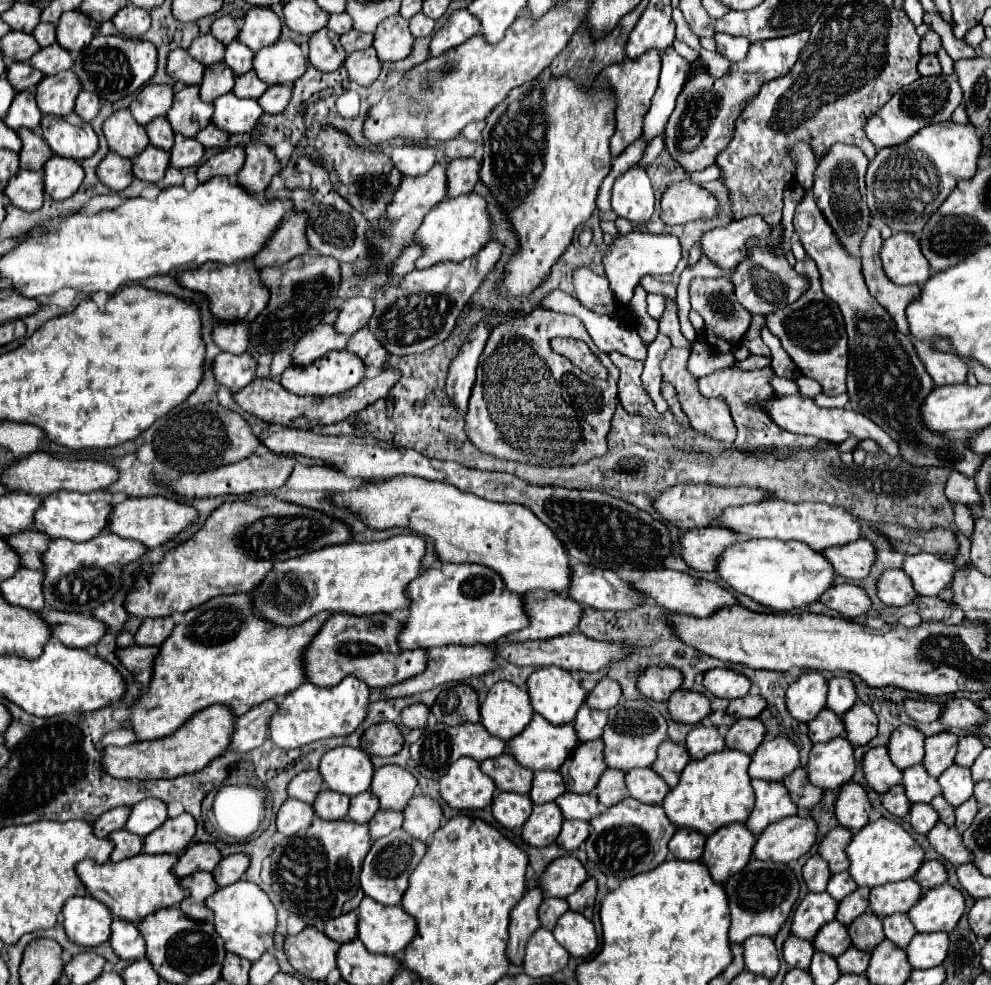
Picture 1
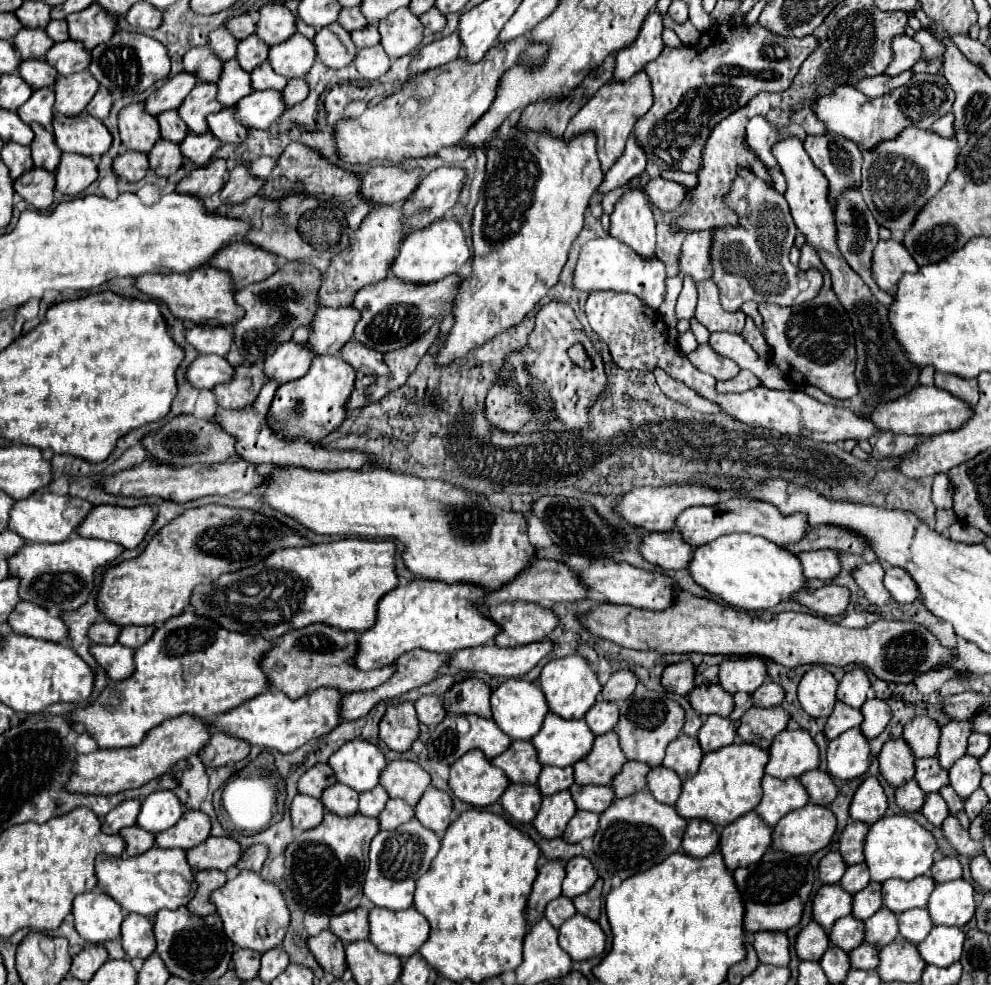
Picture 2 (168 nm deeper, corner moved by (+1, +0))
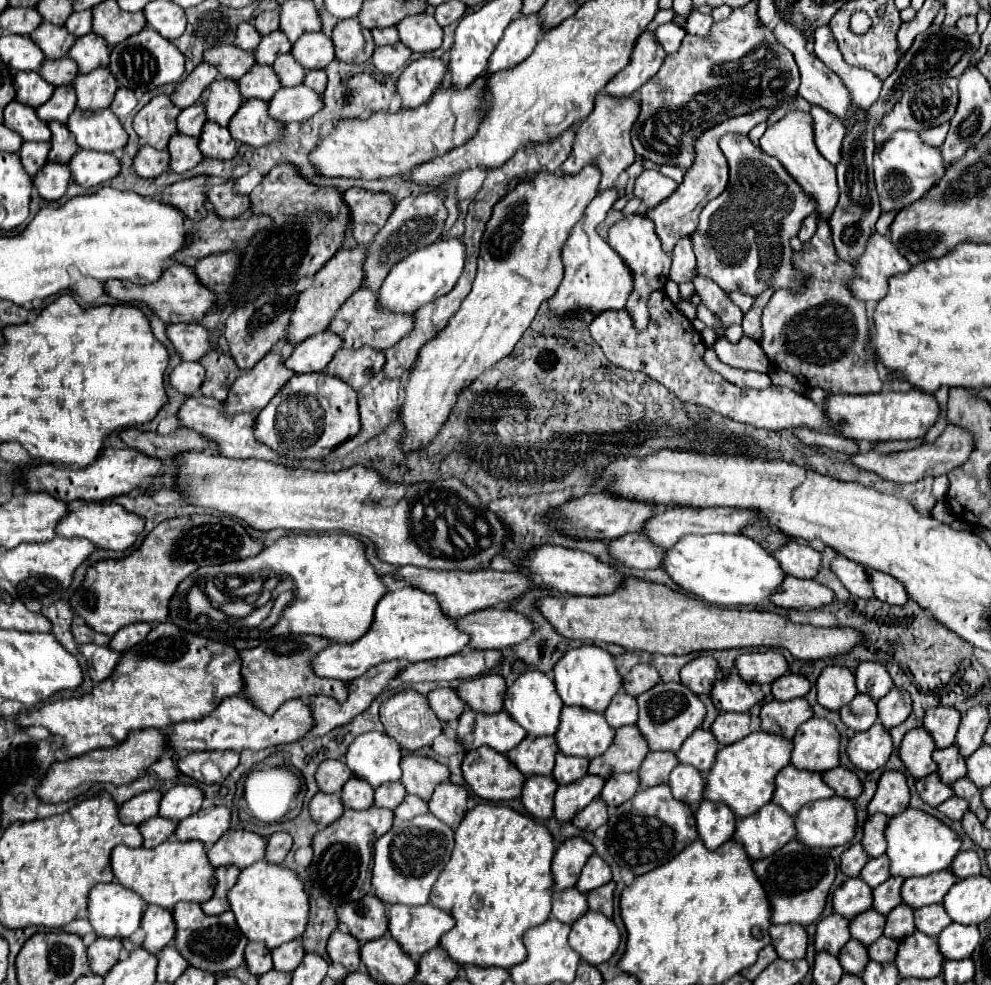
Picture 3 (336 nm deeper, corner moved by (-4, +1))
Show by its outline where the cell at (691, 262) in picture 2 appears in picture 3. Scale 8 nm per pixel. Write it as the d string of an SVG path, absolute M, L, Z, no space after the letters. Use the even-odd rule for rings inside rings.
M683 237L677 241L673 249L673 263L671 263L671 275L675 283L687 283L697 277L697 259L693 253L691 237Z

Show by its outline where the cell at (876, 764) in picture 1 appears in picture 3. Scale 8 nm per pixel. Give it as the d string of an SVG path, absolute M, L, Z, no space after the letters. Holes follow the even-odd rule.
M923 727L911 729L899 747L899 759L903 761L905 769L915 777L923 779L931 775L931 753L935 751L933 739L929 739L929 733Z

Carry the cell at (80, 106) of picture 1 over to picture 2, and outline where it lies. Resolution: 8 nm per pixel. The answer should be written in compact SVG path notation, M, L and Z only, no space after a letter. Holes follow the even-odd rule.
M100 88L96 92L96 96L92 98L92 102L88 104L86 112L92 114L92 116L96 116L96 118L100 118L100 120L106 120L108 114L110 114L110 108L112 108L112 94L108 90Z

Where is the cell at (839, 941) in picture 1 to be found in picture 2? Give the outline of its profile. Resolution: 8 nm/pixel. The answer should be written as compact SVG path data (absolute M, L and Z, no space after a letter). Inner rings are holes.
M844 916L836 920L830 930L830 942L846 952L854 950L864 942L864 922L856 920L854 916Z

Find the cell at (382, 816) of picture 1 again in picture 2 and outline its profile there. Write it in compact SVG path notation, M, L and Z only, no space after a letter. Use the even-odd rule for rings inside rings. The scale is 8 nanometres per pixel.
M400 798L388 800L386 808L378 816L382 830L394 830L394 828L398 828L400 824L404 824L412 818L414 818L414 808L410 804L406 804L404 800L400 800Z

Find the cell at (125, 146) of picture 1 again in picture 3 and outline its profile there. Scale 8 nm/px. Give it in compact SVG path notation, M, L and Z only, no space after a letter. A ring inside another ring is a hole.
M167 95L153 97L133 119L135 133L155 149L167 149L169 137L175 133L179 109L173 107Z

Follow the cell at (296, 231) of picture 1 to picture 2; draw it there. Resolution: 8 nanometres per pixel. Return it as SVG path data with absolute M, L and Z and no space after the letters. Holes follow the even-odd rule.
M236 242L228 244L224 252L218 252L218 256L212 260L212 266L230 272L234 288L240 290L272 276L276 272L276 256L254 244Z

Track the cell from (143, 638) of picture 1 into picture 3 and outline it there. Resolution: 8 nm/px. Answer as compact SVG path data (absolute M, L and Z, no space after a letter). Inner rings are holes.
M133 623L133 625L117 631L117 633L113 635L109 647L111 647L113 651L121 651L121 653L123 653L123 651L135 647L137 643L145 641L145 637L149 635L151 629L153 629L151 623Z

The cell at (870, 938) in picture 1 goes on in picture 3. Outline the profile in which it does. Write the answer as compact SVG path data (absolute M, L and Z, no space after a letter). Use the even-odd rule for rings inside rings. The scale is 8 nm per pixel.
M903 903L897 905L889 915L887 915L887 923L885 923L885 937L891 939L903 939L909 937L915 931L915 923L913 923L913 909L905 907Z

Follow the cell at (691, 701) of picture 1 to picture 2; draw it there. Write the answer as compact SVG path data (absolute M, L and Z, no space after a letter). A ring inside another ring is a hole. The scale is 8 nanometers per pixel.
M702 684L696 686L690 694L690 704L694 710L706 718L710 714L728 716L734 710L734 698L730 692L726 692L720 684Z

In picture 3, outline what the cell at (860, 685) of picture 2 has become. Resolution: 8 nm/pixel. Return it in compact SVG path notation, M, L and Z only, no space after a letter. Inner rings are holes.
M871 661L859 663L859 667L855 669L855 683L857 691L869 695L873 701L881 699L893 687L893 681L885 667Z

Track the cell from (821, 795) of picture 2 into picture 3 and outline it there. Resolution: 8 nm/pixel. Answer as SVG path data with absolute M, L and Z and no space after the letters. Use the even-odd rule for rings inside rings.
M835 767L825 771L823 781L835 791L835 795L845 799L855 799L861 793L861 783L857 775L845 767Z

